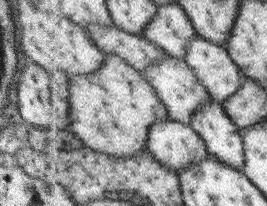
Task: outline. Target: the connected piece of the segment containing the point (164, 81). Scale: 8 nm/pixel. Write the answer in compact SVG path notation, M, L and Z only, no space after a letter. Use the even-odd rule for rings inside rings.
M170 54L167 58L160 58L160 62L148 68L145 75L157 89L161 100L167 105L170 118L175 121L191 124L200 108L212 100L212 94L198 78L198 72L195 72L186 60L175 58Z

